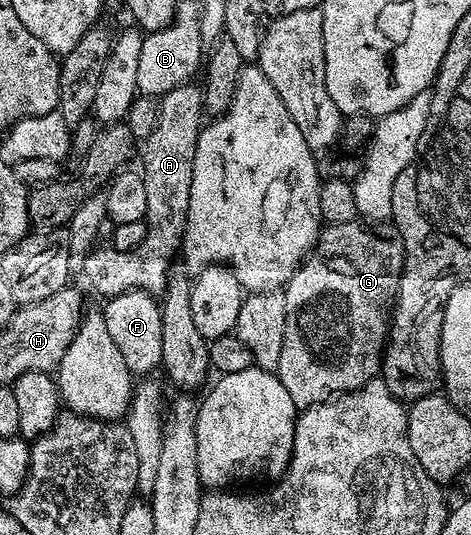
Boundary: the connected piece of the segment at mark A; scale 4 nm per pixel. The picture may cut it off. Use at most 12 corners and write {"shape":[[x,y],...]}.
{"shape":[[202,89],[157,101],[140,171],[144,242],[98,246],[81,275],[102,298],[162,294],[182,246]]}

